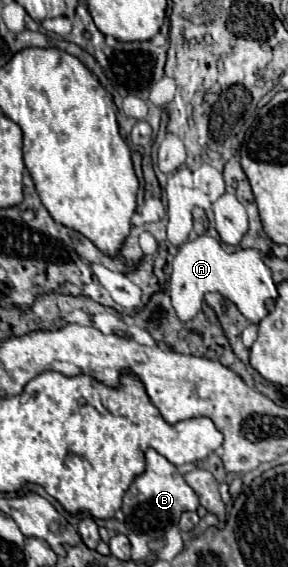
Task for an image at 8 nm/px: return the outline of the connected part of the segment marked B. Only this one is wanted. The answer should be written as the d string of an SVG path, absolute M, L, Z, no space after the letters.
M149 448L145 460L147 460L147 470L135 478L135 482L123 496L123 514L125 514L125 524L131 532L145 534L151 540L161 540L165 536L165 530L179 522L183 512L187 510L195 512L199 508L199 498L165 456Z

